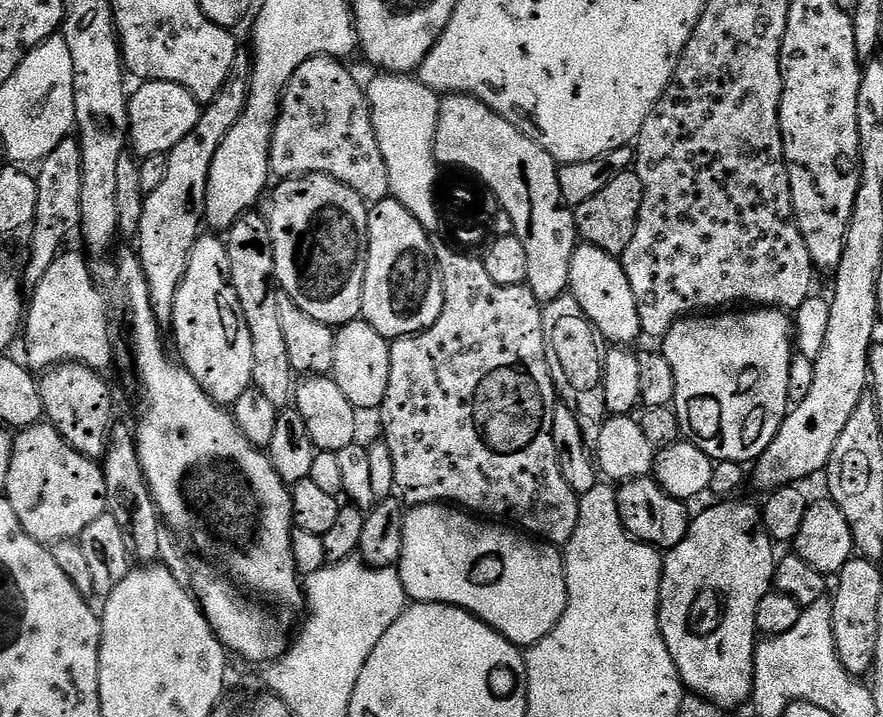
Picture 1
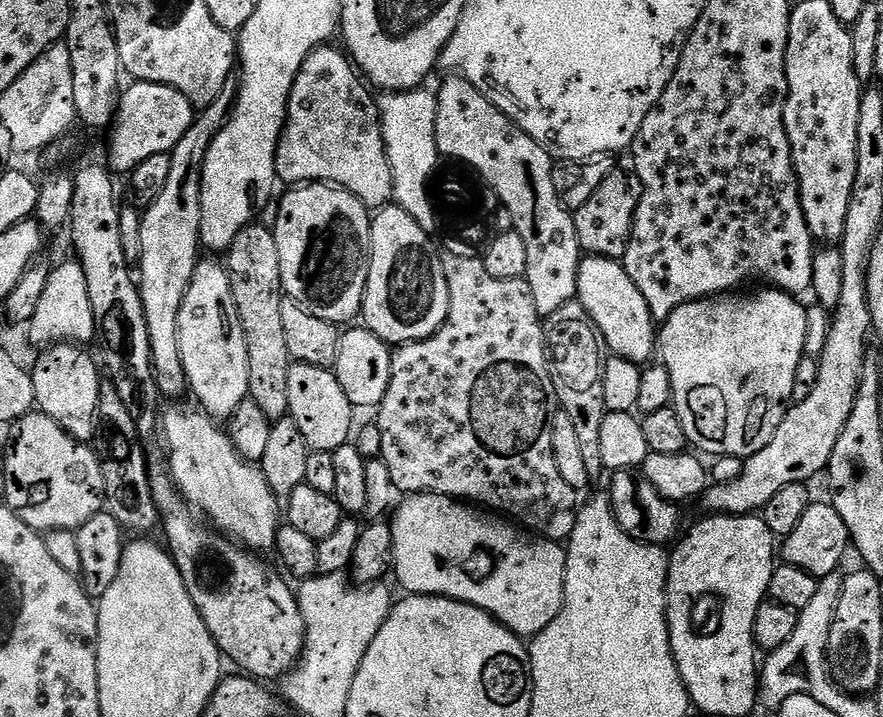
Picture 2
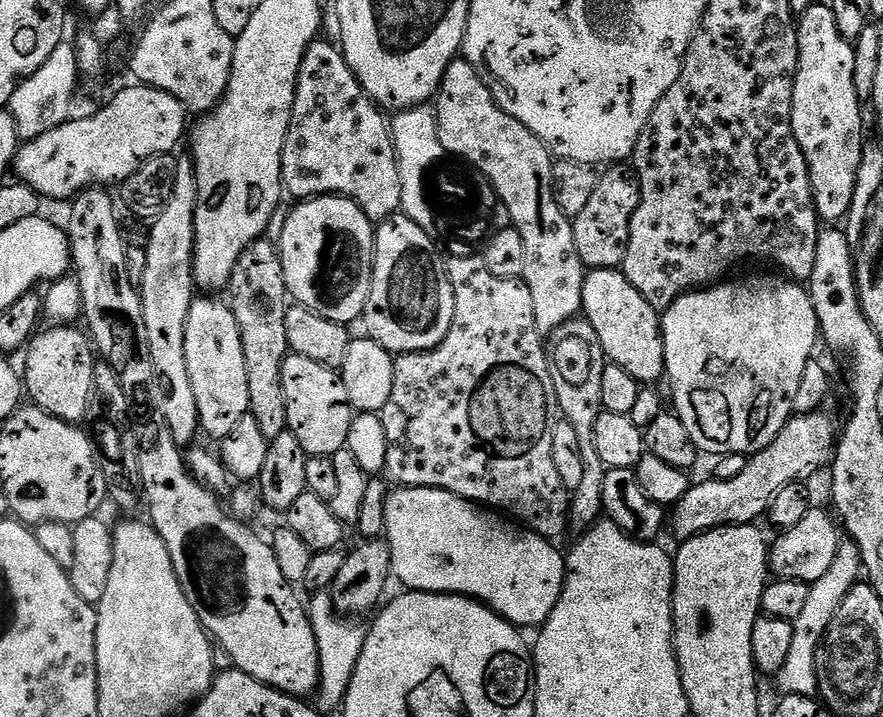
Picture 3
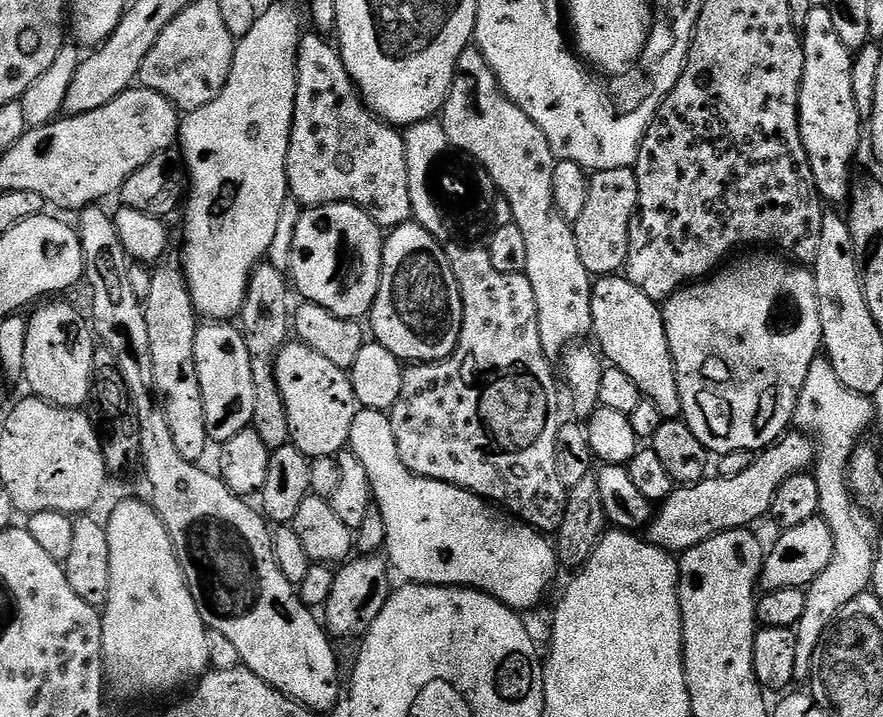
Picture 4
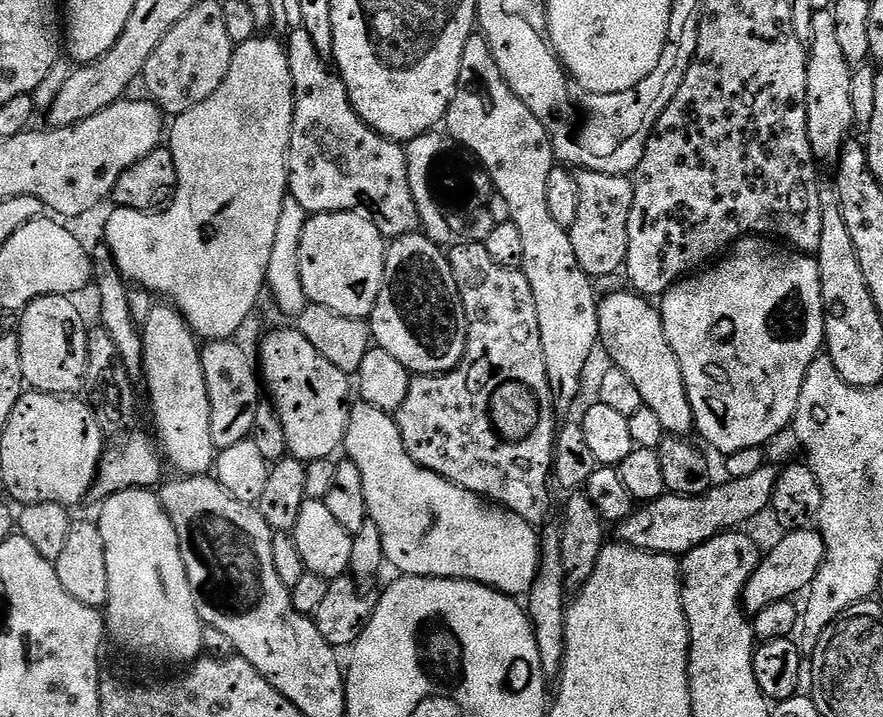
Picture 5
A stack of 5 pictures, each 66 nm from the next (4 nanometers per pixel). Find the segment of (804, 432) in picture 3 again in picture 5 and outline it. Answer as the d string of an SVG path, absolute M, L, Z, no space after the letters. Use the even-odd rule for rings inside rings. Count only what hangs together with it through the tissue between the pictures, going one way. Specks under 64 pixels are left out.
M765 466L754 470L750 478L729 479L728 484L717 483L700 496L659 496L657 500L641 503L621 524L615 525L614 532L624 543L621 545L637 552L661 552L667 556L683 557L685 552L694 550L702 542L722 532L739 529L759 512L767 513L772 502L776 473L775 467Z

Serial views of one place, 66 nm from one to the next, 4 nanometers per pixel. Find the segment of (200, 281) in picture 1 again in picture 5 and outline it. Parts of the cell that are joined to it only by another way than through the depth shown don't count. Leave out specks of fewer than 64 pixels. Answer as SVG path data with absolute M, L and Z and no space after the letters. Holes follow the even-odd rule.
M235 339L214 340L205 343L200 350L202 358L202 374L206 378L206 394L210 400L210 438L217 450L226 446L234 446L237 442L249 439L254 430L254 414L258 414L258 406L262 402L262 384L258 379L254 360L248 357L244 348L236 345Z

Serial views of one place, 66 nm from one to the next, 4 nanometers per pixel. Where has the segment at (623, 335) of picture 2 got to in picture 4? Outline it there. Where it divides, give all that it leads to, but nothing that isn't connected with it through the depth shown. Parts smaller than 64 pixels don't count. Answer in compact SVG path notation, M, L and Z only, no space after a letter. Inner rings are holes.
M623 275L599 277L592 285L591 335L596 336L601 357L627 374L638 386L641 397L654 402L663 419L674 420L681 415L676 367L666 338L664 314L657 301L646 298Z

